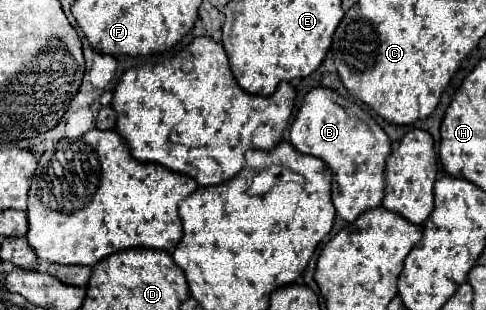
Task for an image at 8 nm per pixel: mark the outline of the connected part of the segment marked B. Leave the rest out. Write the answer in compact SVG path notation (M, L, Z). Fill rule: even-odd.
M312 88L290 128L290 144L298 152L316 156L328 164L332 170L332 202L340 218L354 222L362 212L382 206L386 186L384 166L392 148L386 132L358 104L330 88Z

